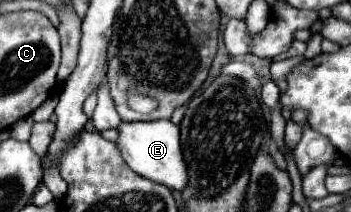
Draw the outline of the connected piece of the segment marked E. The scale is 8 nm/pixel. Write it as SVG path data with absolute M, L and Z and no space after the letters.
M158 119L158 121L134 121L134 123L126 123L122 121L118 125L118 151L122 153L122 159L126 161L126 165L136 171L142 177L148 177L150 181L168 185L170 189L184 189L188 185L188 169L186 163L182 159L182 151L180 151L180 129L178 125L174 125L168 119Z

